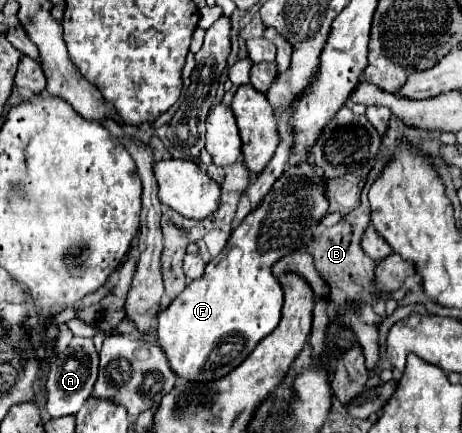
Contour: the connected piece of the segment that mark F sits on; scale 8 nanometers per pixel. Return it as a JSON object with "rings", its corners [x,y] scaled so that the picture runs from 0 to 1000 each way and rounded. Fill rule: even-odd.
{"rings":[[[649,376],[645,386],[623,386],[623,395],[593,423],[589,441],[571,455],[571,469],[550,483],[498,543],[489,575],[446,612],[437,644],[420,644],[372,700],[342,727],[342,797],[355,806],[359,829],[385,875],[407,885],[459,885],[511,852],[550,801],[597,760],[606,746],[610,714],[610,663],[589,635],[589,612],[628,580],[662,575],[667,552],[675,552],[675,529],[693,520],[693,506],[710,487],[710,464],[701,460],[701,413],[688,404],[680,381]]]}

